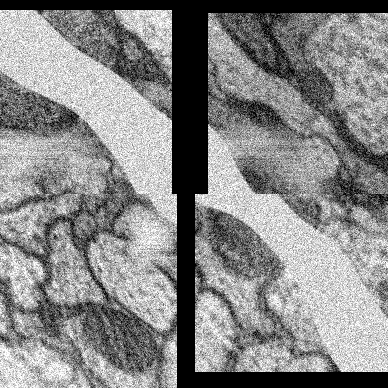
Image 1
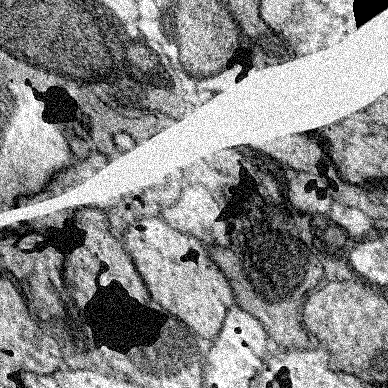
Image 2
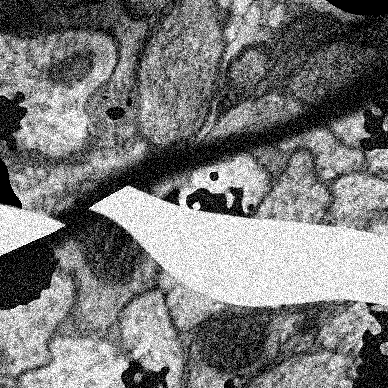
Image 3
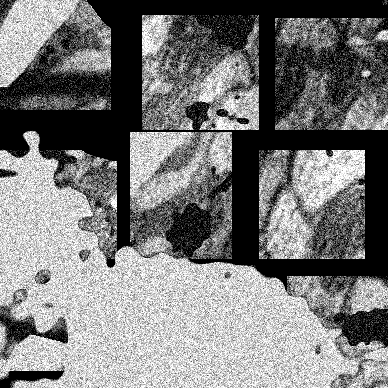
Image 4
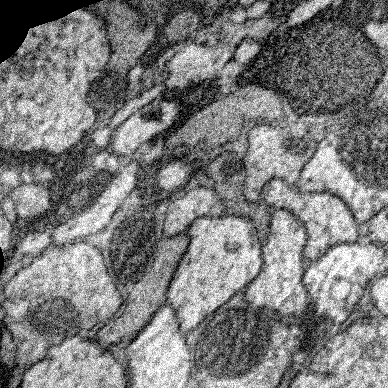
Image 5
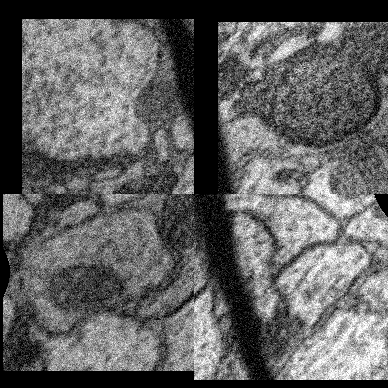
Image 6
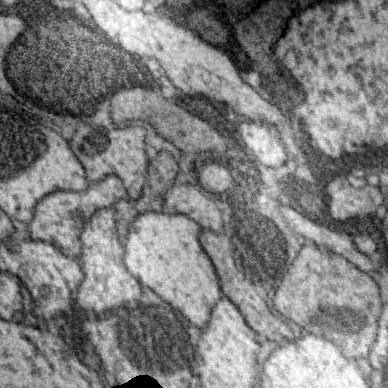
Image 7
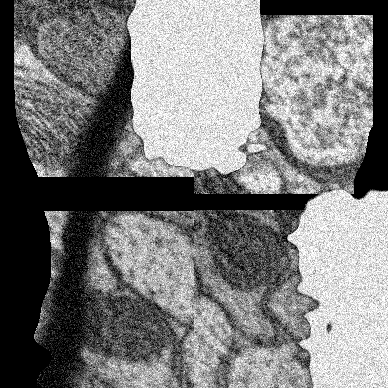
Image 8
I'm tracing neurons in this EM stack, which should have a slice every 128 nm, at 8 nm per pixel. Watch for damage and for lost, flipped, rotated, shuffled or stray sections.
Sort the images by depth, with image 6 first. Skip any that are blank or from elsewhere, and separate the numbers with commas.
6, 5, 7, 4, 1, 8, 2, 3

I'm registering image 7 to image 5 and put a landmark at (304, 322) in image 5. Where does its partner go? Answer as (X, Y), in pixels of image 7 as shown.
(83, 322)

